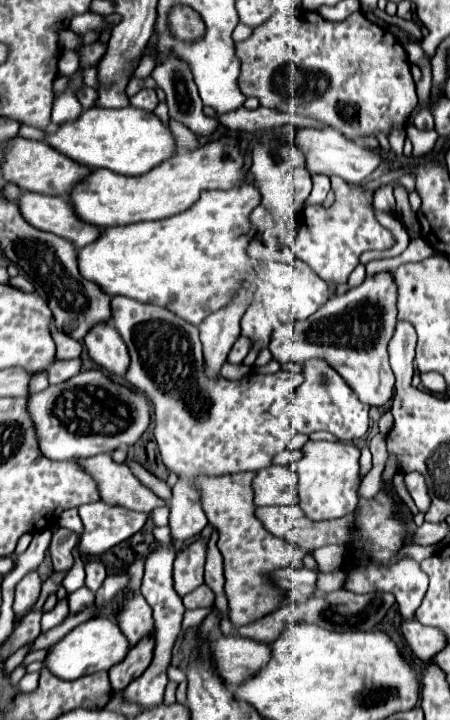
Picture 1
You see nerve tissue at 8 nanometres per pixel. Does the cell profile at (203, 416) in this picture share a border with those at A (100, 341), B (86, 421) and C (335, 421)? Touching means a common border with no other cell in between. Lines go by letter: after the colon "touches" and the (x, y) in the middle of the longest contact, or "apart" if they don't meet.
A: touches (123, 343)
B: touches (147, 401)
C: touches (299, 384)

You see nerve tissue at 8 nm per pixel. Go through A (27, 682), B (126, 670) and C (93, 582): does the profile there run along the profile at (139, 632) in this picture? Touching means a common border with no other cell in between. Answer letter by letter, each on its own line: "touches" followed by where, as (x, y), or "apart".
A: apart
B: touches (141, 639)
C: apart

